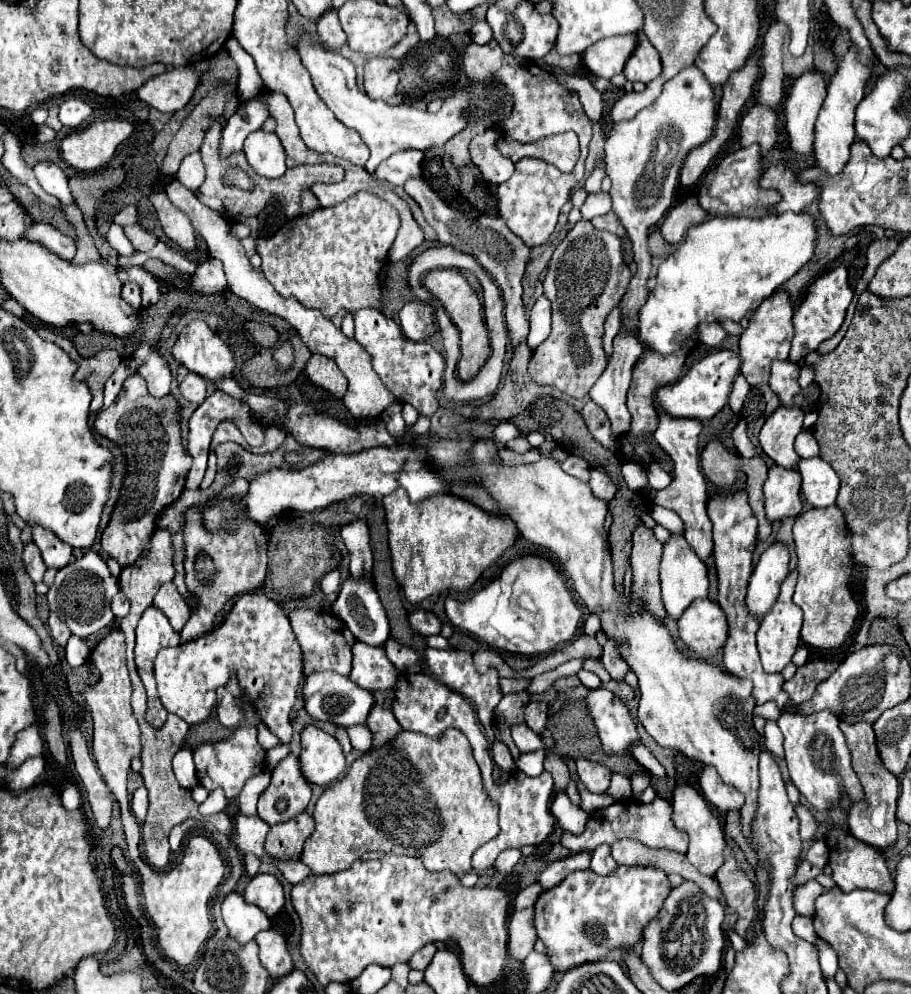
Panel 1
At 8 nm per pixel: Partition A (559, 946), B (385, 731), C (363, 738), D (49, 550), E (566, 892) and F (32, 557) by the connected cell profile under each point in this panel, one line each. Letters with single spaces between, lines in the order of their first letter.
A E
B
C
D
F

